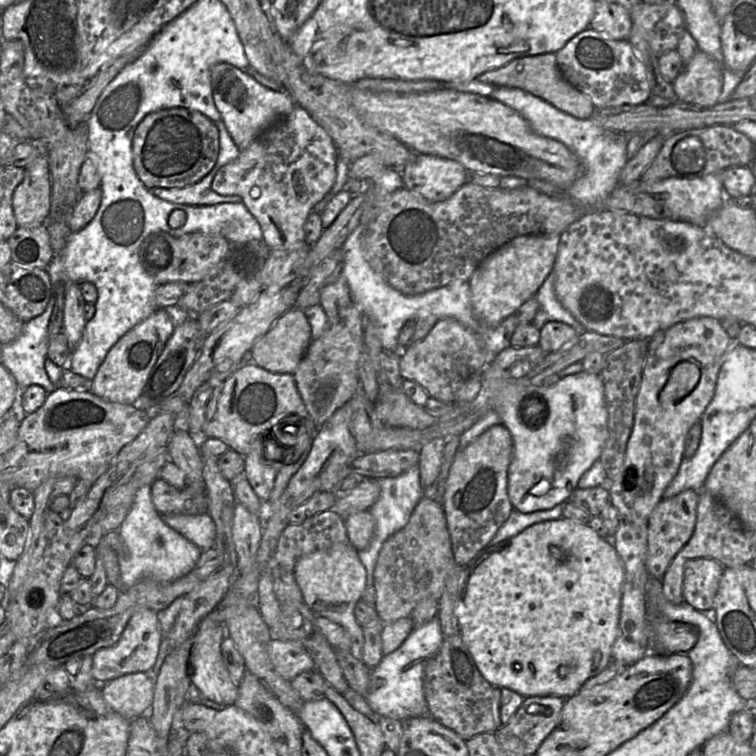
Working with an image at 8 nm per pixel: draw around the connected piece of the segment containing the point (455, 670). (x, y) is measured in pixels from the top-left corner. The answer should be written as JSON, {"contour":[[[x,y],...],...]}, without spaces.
{"contour":[[[460,633],[444,637],[439,652],[425,663],[423,688],[429,715],[465,741],[481,733],[495,733],[502,726],[500,688],[493,686],[482,676]]]}

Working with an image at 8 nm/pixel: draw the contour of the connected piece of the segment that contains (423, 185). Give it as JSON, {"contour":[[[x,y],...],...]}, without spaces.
{"contour":[[[416,154],[403,168],[404,187],[429,202],[451,197],[469,178],[458,162],[430,154]]]}

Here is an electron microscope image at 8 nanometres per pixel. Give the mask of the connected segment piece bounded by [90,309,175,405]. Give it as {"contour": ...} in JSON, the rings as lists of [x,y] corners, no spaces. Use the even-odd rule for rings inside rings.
{"contour":[[[157,309],[148,318],[124,334],[109,350],[92,379],[90,392],[110,402],[132,405],[142,394],[150,371],[165,349],[175,322],[165,309]]]}

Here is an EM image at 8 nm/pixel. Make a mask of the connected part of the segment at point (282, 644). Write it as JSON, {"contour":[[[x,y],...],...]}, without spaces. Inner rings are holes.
{"contour":[[[272,638],[268,655],[277,673],[287,680],[302,672],[316,670],[314,660],[299,642]]]}

